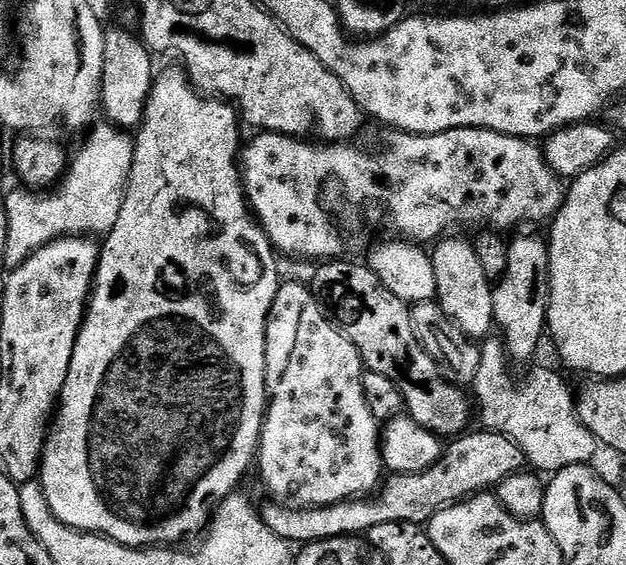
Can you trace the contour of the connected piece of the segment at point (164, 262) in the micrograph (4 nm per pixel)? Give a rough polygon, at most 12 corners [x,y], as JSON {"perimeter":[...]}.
{"perimeter":[[148,95],[43,446],[53,515],[202,534],[267,411],[241,118]]}

